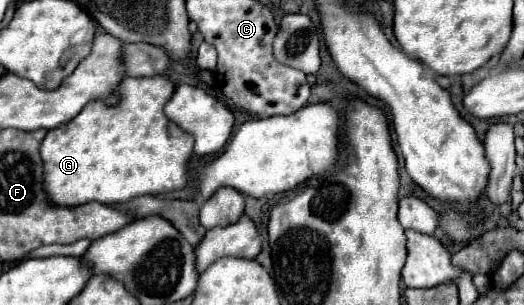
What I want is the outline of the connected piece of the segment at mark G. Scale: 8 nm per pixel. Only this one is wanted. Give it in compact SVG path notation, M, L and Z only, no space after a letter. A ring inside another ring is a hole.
M126 77L122 85L118 87L120 103L114 107L106 107L106 103L88 103L80 115L76 115L70 123L56 127L46 133L42 145L40 145L40 157L44 163L44 179L42 187L46 191L46 197L52 205L58 207L74 207L84 205L90 201L98 203L126 203L132 197L140 195L160 195L168 191L184 189L188 183L188 161L192 157L192 145L190 137L176 129L172 121L166 121L166 115L162 113L166 101L174 93L172 81L162 77L144 77L134 79Z

